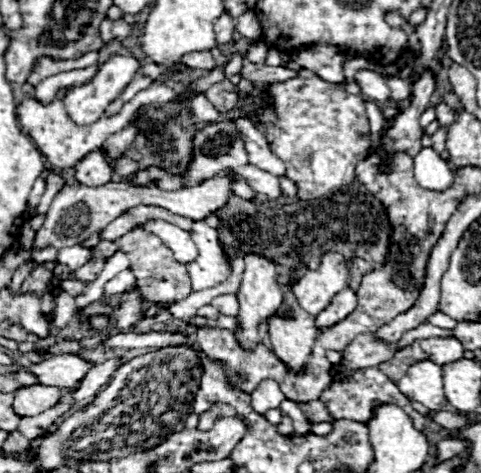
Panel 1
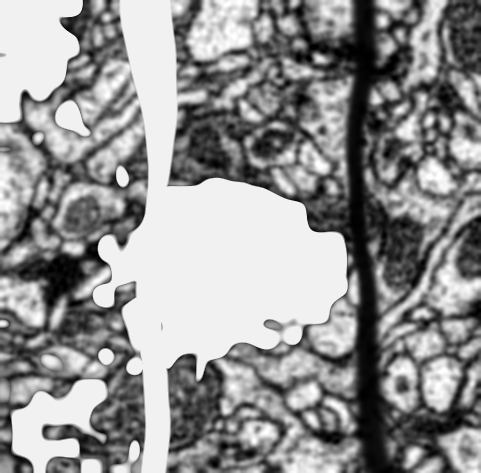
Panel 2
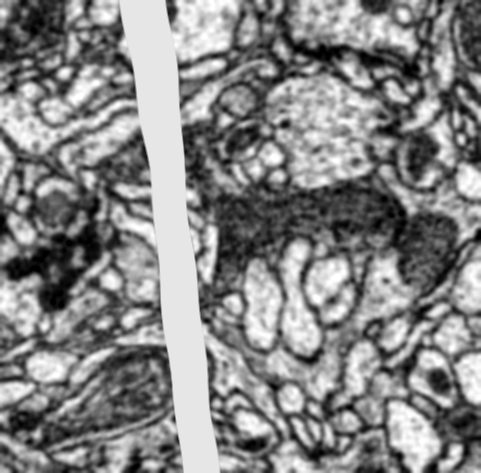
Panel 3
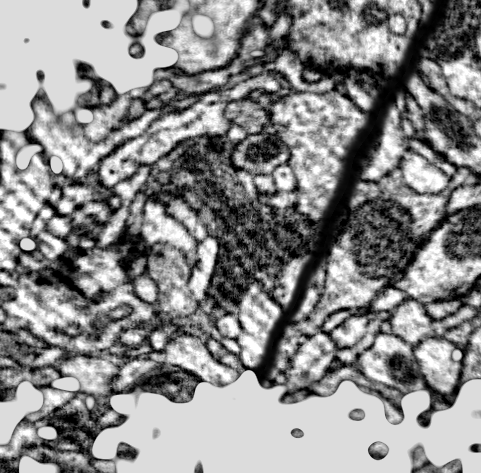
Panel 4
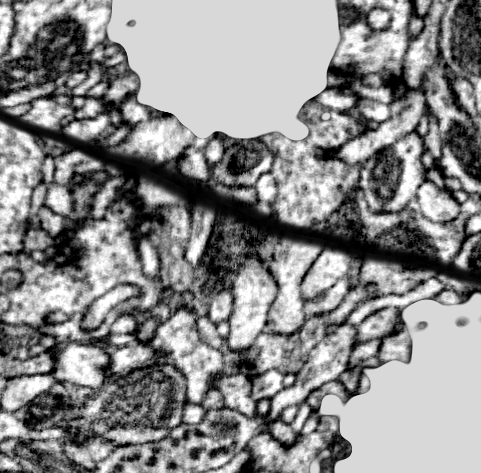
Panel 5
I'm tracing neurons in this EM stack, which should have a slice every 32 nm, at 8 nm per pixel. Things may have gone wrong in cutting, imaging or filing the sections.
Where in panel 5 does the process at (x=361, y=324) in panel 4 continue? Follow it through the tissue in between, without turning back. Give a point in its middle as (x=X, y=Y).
(x=376, y=326)

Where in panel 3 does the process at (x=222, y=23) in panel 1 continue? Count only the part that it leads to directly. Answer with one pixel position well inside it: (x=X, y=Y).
(x=249, y=30)

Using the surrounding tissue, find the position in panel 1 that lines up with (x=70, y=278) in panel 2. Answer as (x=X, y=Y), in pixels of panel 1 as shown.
(x=70, y=285)

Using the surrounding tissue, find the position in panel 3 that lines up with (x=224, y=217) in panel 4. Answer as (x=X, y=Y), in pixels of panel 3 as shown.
(x=218, y=206)

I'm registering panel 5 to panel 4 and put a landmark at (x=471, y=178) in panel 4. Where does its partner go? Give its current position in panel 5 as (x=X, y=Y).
(x=480, y=203)

